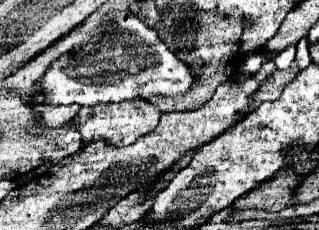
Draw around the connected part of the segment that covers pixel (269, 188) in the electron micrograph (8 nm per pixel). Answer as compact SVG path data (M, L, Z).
M283 171L277 177L273 177L271 181L255 187L255 191L249 191L247 195L239 197L231 209L237 211L245 211L245 209L263 209L269 213L281 211L285 207L289 207L293 203L293 193L295 187L303 181L301 175L293 173L293 171Z

